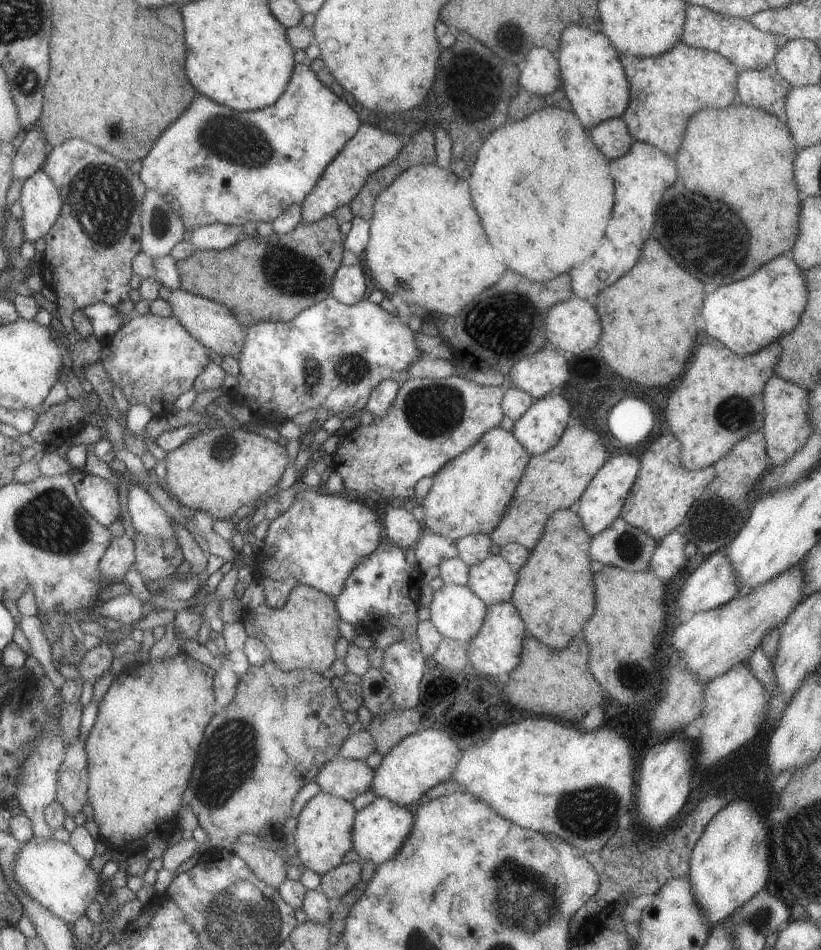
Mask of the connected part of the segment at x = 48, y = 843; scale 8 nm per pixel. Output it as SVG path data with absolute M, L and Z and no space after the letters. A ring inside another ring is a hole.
M34 839L23 844L14 865L14 876L19 887L36 899L57 917L73 925L85 914L89 904L96 901L103 883L102 872L92 869L87 861L71 844L56 839Z

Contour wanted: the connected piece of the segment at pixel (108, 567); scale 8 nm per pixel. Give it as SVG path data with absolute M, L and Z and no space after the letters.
M126 534L114 537L99 562L101 576L104 578L101 580L104 588L100 590L100 594L110 584L122 582L125 573L134 569L135 560L135 542Z

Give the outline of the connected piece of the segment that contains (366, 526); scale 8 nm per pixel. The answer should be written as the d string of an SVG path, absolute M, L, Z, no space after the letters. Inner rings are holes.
M314 488L300 490L294 502L286 512L277 516L269 523L265 538L265 547L260 550L255 580L263 586L266 604L272 608L282 608L287 601L289 592L297 586L317 588L328 596L336 598L343 591L350 573L359 560L373 553L384 537L382 520L372 508L356 500L347 500L344 496L335 495Z

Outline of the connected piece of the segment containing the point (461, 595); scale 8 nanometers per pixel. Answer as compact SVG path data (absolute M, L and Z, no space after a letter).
M444 584L434 592L429 607L440 634L465 644L480 632L487 613L487 604L467 584Z

